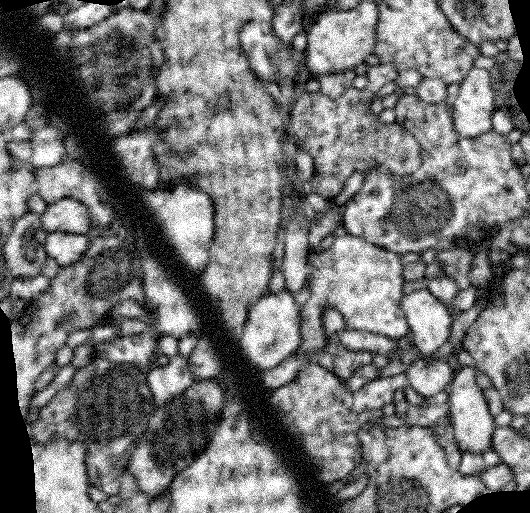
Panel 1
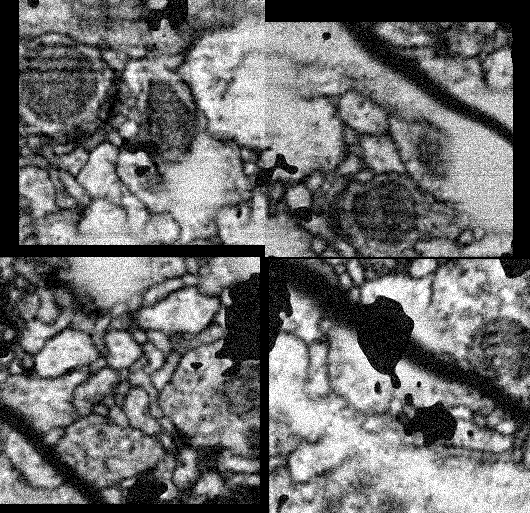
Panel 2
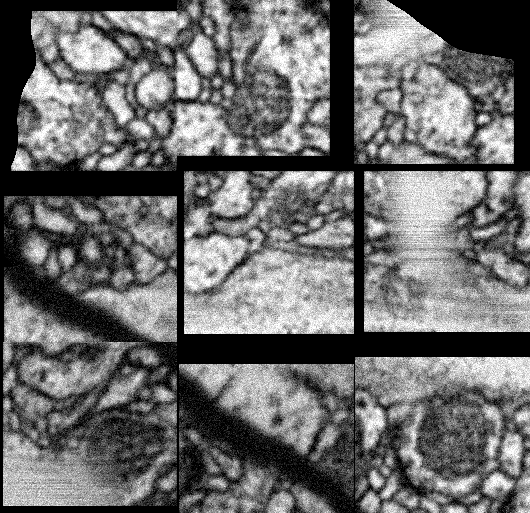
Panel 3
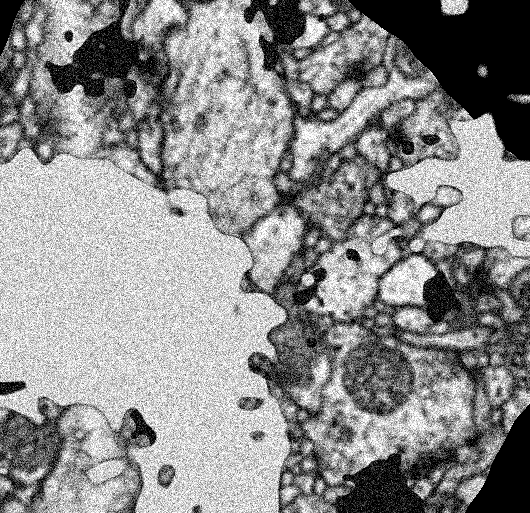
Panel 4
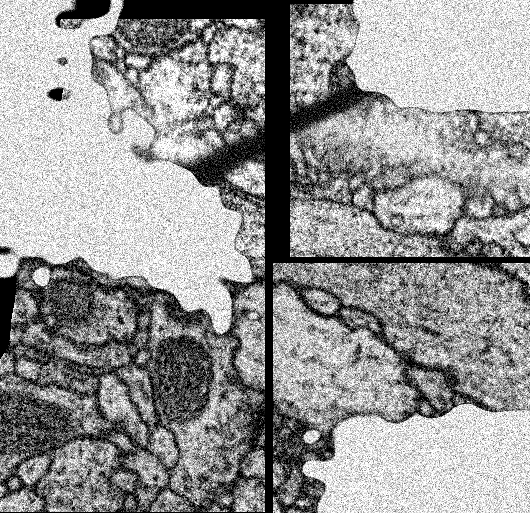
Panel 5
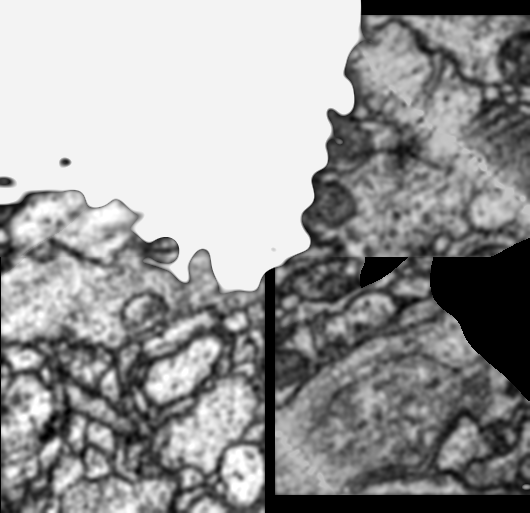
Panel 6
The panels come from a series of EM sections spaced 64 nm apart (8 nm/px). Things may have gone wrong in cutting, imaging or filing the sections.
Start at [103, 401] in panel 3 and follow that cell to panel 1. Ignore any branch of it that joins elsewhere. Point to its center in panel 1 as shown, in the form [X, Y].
[169, 380]

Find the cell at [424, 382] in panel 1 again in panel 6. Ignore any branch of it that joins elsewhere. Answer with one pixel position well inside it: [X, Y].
[207, 512]

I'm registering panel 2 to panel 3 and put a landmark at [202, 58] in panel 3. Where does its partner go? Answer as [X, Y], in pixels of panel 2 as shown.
[32, 340]

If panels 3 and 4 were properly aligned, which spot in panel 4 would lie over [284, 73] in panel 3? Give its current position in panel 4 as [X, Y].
[394, 412]

